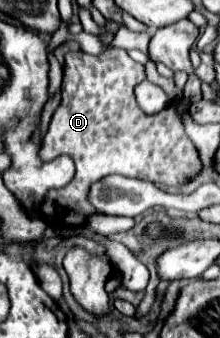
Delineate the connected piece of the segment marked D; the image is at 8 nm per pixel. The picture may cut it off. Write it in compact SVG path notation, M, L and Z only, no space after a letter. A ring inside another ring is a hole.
M109 49L101 55L87 55L83 51L69 51L65 55L61 105L51 117L49 131L39 147L39 157L47 161L69 155L77 171L67 187L45 195L41 205L35 207L43 221L55 227L85 225L89 217L99 213L89 203L91 185L113 173L169 187L179 187L199 175L201 161L195 145L185 135L183 111L175 103L155 115L141 111L133 87L143 79L145 67L135 63L125 49ZM51 207L61 211L53 211L51 215Z

